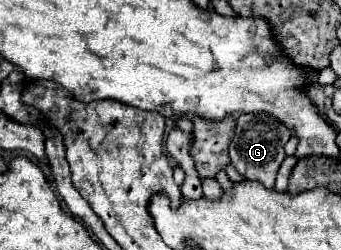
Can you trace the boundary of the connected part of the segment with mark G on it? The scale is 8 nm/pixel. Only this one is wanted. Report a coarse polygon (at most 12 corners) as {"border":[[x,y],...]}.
{"border":[[240,115],[230,143],[236,171],[266,189],[284,161],[286,125]]}

